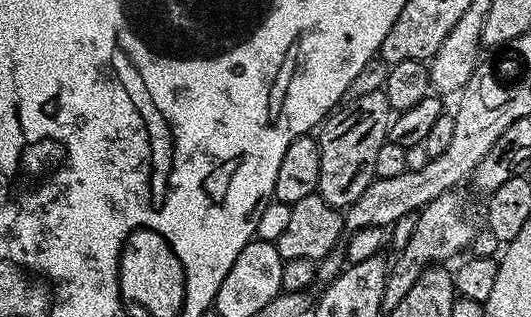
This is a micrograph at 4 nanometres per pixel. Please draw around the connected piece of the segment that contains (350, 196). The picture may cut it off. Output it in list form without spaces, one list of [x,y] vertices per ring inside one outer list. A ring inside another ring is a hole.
[[[375,90],[366,96],[358,96],[345,101],[319,127],[318,141],[322,168],[318,193],[326,204],[337,208],[347,208],[362,196],[369,184],[376,178],[374,160],[378,160],[378,148],[389,141],[390,123],[394,112],[386,100],[383,90]]]

